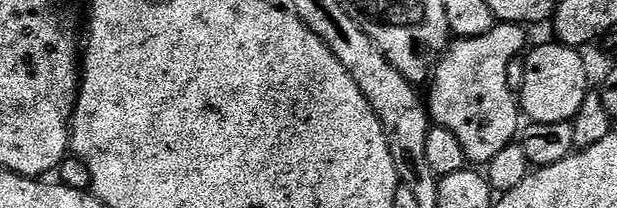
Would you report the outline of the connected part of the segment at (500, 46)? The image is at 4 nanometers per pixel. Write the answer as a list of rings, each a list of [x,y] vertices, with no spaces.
[[[496,22],[495,27],[489,29],[489,33],[481,33],[481,37],[456,38],[439,56],[439,63],[429,80],[431,96],[428,94],[425,102],[432,124],[449,129],[449,133],[453,133],[457,141],[461,141],[461,149],[465,149],[465,157],[472,164],[485,165],[490,159],[497,157],[497,153],[501,153],[501,149],[505,149],[520,130],[521,108],[517,102],[516,92],[509,89],[507,74],[509,61],[520,58],[528,46],[527,35],[523,31],[526,30],[518,23]]]

